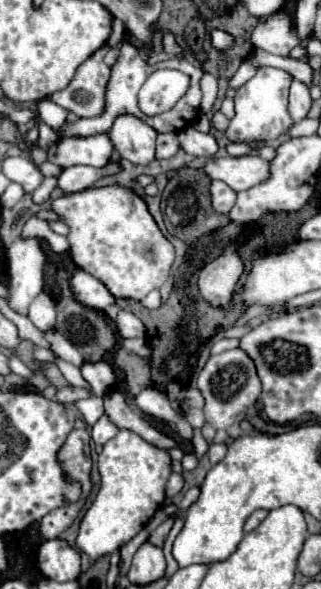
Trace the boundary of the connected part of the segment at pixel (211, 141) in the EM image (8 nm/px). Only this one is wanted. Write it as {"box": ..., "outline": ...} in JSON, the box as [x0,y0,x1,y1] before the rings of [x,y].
{"box":[178,125,218,157],"outline":[[[192,125],[182,129],[178,133],[178,139],[180,139],[180,147],[194,157],[212,157],[218,153],[218,141],[214,139],[214,135],[200,133]]]}

